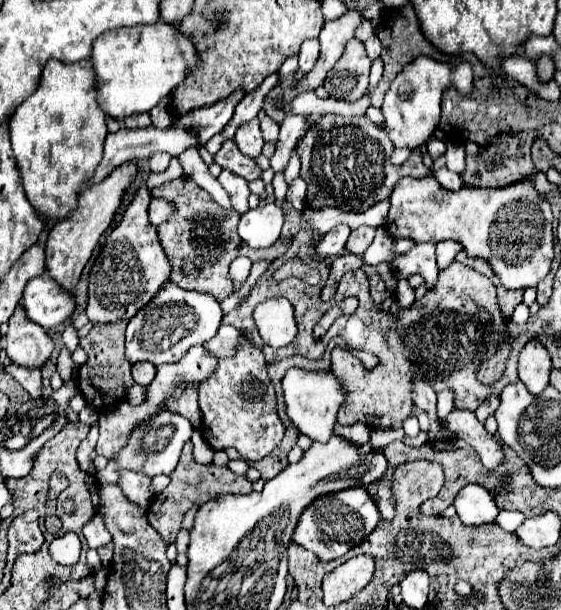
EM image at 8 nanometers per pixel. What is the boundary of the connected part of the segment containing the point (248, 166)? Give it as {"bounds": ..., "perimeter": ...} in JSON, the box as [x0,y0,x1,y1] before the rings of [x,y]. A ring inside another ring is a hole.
{"bounds":[214,141,262,181],"perimeter":[[[226,141],[214,159],[216,159],[216,163],[218,163],[222,169],[230,169],[232,173],[244,177],[246,181],[260,179],[262,169],[254,163],[254,159],[242,155],[240,149],[238,149],[238,145],[236,145],[234,141]]]}

